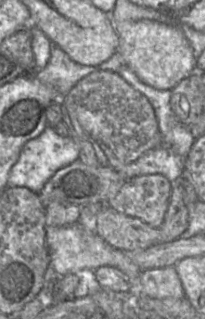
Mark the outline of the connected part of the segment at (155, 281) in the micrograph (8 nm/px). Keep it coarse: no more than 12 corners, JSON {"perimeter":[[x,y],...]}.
{"perimeter":[[174,266],[143,270],[144,294],[184,297]]}

